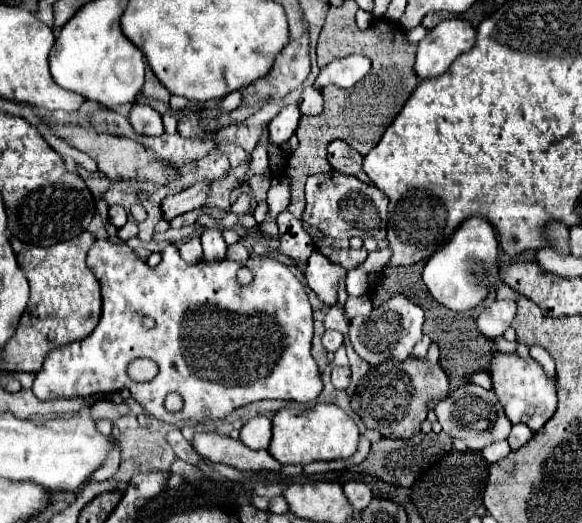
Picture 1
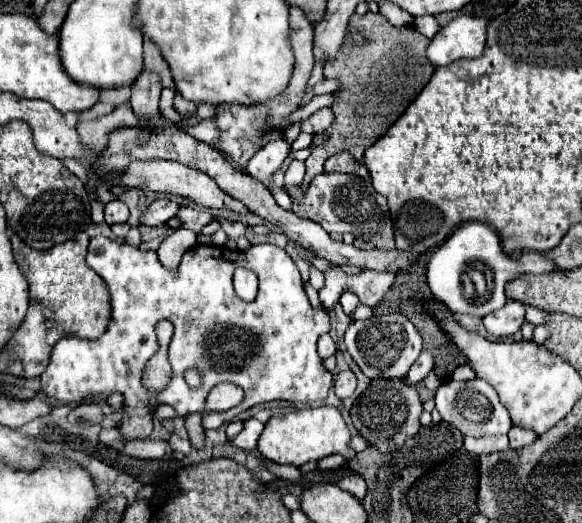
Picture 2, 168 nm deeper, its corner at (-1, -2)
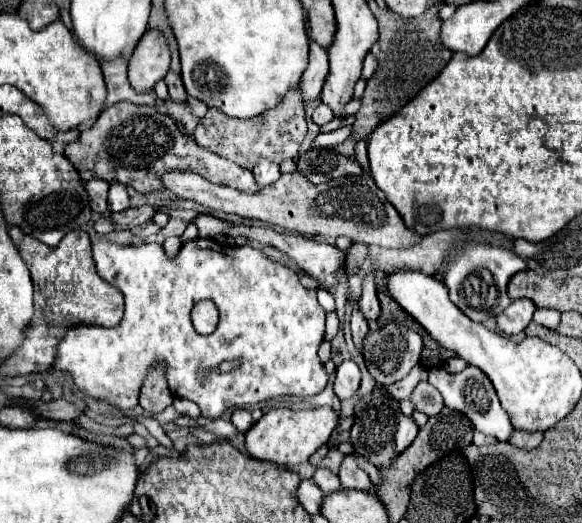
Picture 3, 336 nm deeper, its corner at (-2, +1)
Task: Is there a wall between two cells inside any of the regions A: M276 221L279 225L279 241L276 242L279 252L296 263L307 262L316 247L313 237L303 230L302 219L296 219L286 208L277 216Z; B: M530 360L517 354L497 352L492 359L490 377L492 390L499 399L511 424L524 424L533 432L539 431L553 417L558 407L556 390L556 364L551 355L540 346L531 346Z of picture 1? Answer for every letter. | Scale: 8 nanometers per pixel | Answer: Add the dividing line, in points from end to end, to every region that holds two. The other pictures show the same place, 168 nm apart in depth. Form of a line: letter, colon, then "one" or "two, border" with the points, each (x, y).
A: one
B: two, border (531, 358), (550, 378), (555, 378)

